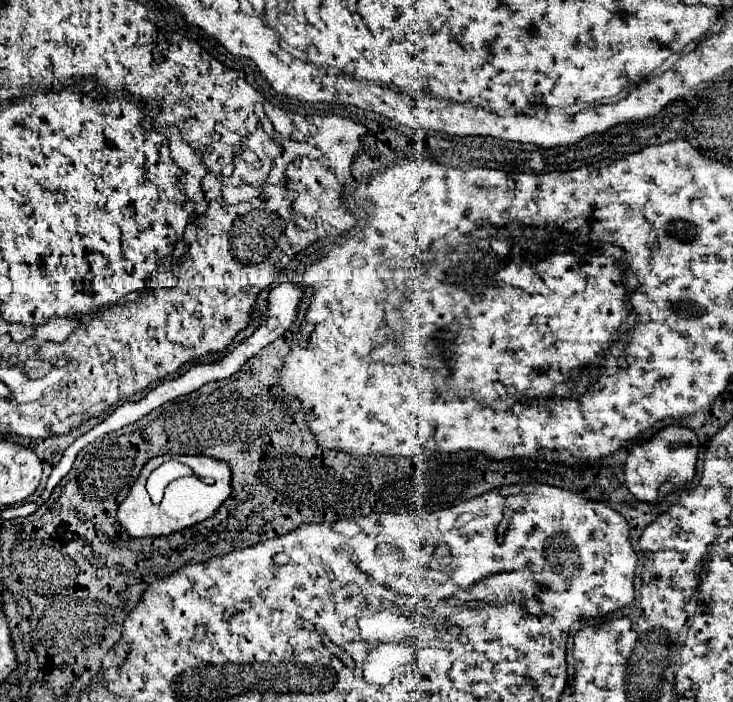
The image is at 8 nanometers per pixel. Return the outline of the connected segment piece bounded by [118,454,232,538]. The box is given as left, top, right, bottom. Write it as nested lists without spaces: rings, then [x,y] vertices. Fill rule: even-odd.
[[[184,454],[156,456],[156,458],[152,458],[150,462],[144,464],[144,468],[142,468],[138,480],[134,482],[130,494],[120,504],[120,508],[118,508],[118,520],[124,526],[124,530],[130,536],[134,536],[134,538],[142,538],[142,536],[168,536],[172,532],[180,532],[184,528],[190,528],[190,526],[194,526],[194,524],[210,518],[222,506],[222,502],[230,498],[230,494],[232,494],[230,480],[232,480],[232,472],[230,472],[228,464],[224,464],[222,460],[214,460],[210,456],[184,456]],[[170,458],[174,458],[174,460],[178,460],[182,464],[188,464],[196,475],[182,477],[169,484],[167,489],[165,489],[161,503],[158,506],[154,506],[150,502],[148,492],[146,492],[146,478],[150,476],[152,470],[156,470],[162,462],[166,462]],[[197,476],[200,476],[200,478],[210,476],[210,478],[216,480],[216,484],[204,484]]]

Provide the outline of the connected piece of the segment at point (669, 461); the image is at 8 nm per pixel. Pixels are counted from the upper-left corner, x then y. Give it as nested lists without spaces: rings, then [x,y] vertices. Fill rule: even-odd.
[[[678,424],[662,428],[648,442],[636,444],[632,448],[626,468],[624,468],[628,490],[642,502],[656,502],[664,482],[672,482],[676,488],[682,488],[696,474],[698,446],[700,444],[698,444],[694,430],[690,430],[686,426],[678,426]]]

